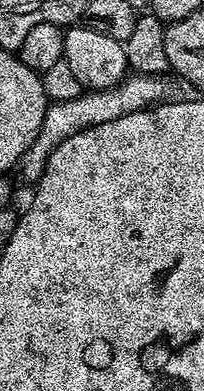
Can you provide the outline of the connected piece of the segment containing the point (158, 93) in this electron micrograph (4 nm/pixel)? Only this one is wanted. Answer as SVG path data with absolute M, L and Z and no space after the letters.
M131 74L109 89L99 91L84 91L81 96L72 101L57 101L48 107L45 114L45 122L41 122L41 130L29 146L21 161L23 176L30 182L38 181L43 172L43 166L47 162L47 155L63 142L65 138L72 136L74 132L80 132L82 128L92 128L101 122L113 122L113 118L121 118L125 114L144 111L156 104L161 104L172 99L171 84L166 75L141 76Z

